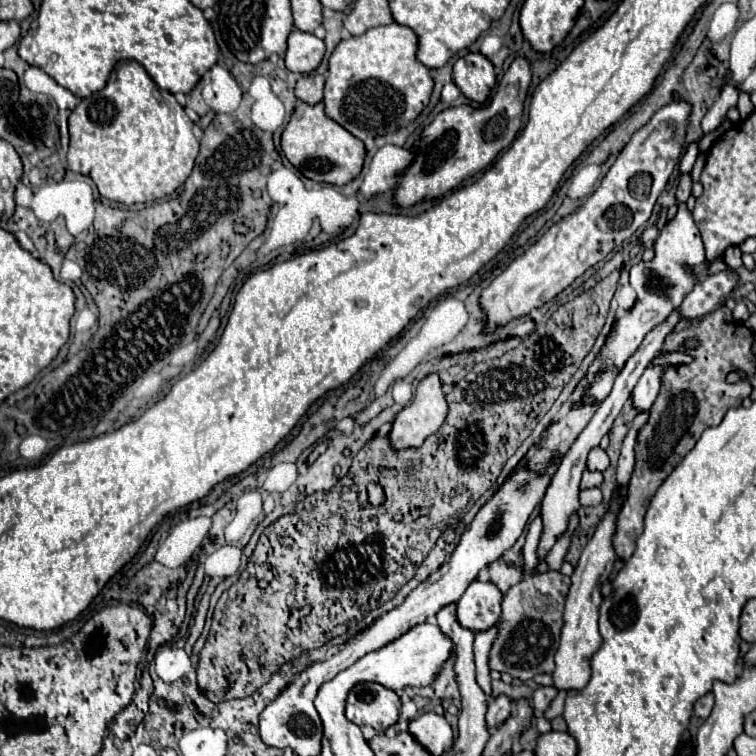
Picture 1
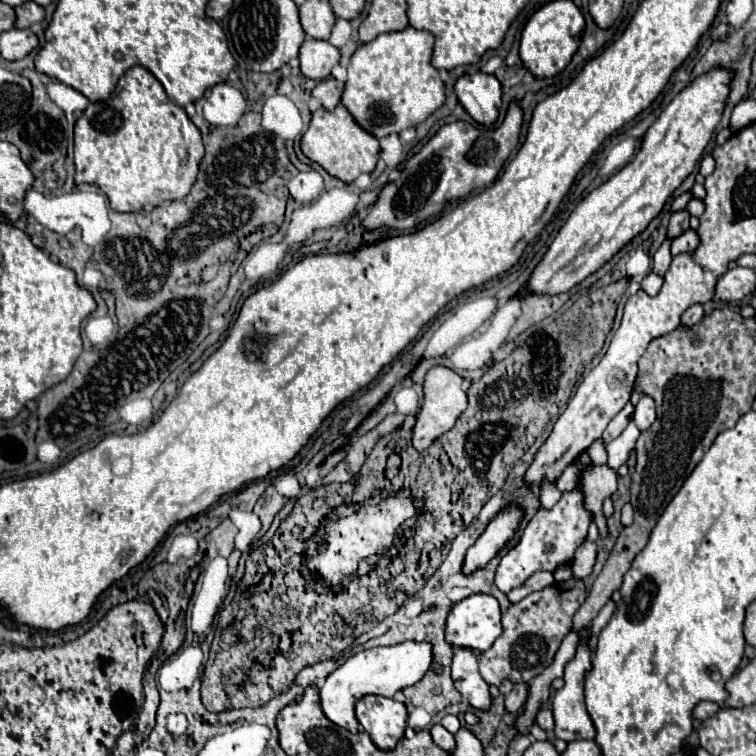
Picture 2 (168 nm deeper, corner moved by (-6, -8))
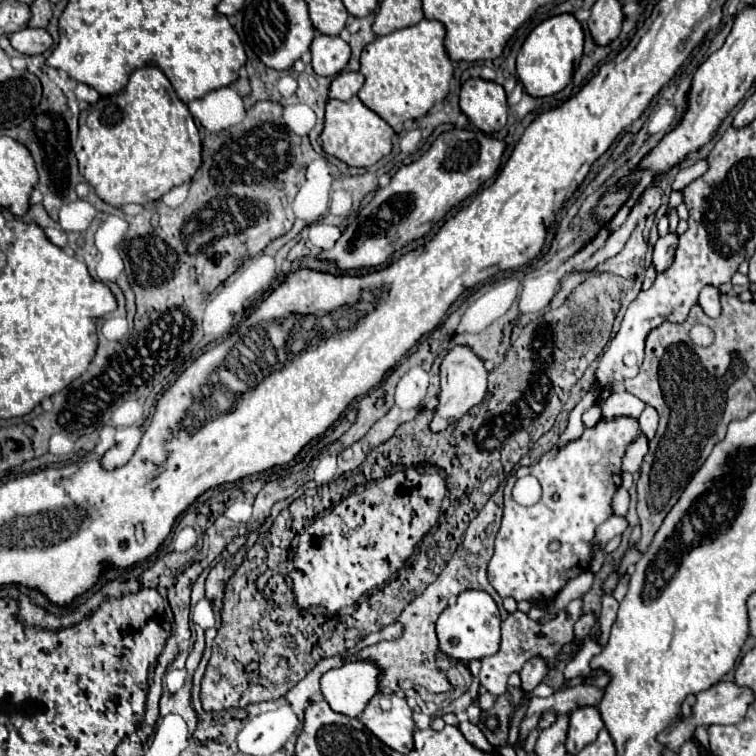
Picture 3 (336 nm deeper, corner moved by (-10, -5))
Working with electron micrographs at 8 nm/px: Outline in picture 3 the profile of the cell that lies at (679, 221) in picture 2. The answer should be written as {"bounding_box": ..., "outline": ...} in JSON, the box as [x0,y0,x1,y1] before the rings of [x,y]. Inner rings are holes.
{"bounding_box":[653,231,679,273],"outline":[[[669,231],[667,235],[659,237],[659,241],[655,243],[655,251],[653,251],[653,265],[655,269],[661,273],[663,269],[667,269],[673,263],[675,251],[679,245],[679,235],[675,231]]]}

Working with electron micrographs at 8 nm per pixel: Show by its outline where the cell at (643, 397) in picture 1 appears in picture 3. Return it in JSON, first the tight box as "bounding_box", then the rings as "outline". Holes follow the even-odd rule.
{"bounding_box":[639,405,659,439],"outline":[[[645,405],[643,413],[641,413],[641,417],[639,417],[639,425],[641,425],[641,429],[645,431],[647,439],[651,439],[651,437],[655,435],[655,431],[657,431],[657,421],[659,421],[659,413],[655,411],[655,407]]]}

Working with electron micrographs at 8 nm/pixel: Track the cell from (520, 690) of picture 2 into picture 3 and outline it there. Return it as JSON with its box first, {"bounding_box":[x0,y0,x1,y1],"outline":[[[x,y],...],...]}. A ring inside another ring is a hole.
{"bounding_box":[521,657,547,693],"outline":[[[535,657],[535,661],[527,661],[527,665],[523,665],[521,669],[521,689],[525,693],[531,693],[547,675],[547,663],[541,657]]]}

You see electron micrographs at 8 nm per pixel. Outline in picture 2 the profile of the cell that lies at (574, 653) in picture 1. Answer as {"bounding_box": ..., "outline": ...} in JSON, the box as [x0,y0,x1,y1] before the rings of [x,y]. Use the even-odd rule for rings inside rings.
{"bounding_box":[553,632,595,742],"outline":[[[583,632],[575,658],[565,666],[565,676],[563,676],[565,686],[561,690],[557,690],[557,694],[553,698],[553,718],[555,718],[553,734],[555,734],[555,738],[561,738],[565,742],[595,738],[595,724],[585,708],[585,698],[583,698],[583,678],[585,678],[585,672],[591,670],[591,658],[593,658],[593,654],[589,652],[589,646],[587,646],[587,638],[589,638],[589,632]]]}

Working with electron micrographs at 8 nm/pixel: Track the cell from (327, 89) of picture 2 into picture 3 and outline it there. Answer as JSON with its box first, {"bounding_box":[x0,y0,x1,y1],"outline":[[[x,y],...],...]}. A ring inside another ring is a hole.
{"bounding_box":[329,73,363,101],"outline":[[[339,73],[333,83],[329,85],[329,99],[339,99],[339,101],[349,101],[363,85],[363,75],[361,73]]]}

